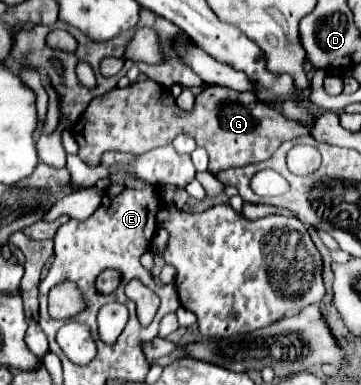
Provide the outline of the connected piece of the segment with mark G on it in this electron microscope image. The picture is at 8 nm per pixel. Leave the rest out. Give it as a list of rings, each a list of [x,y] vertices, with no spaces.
[[[142,79],[126,89],[116,87],[106,95],[96,97],[72,131],[80,147],[78,155],[88,167],[98,167],[102,163],[102,153],[106,151],[142,155],[154,147],[172,143],[180,133],[192,135],[198,147],[206,149],[210,157],[208,169],[216,175],[222,169],[266,161],[284,141],[308,135],[308,129],[298,125],[298,121],[282,117],[282,113],[270,109],[248,91],[240,93],[222,85],[206,85],[196,95],[194,109],[184,111],[176,105],[176,99],[166,91],[166,87],[152,79]]]

